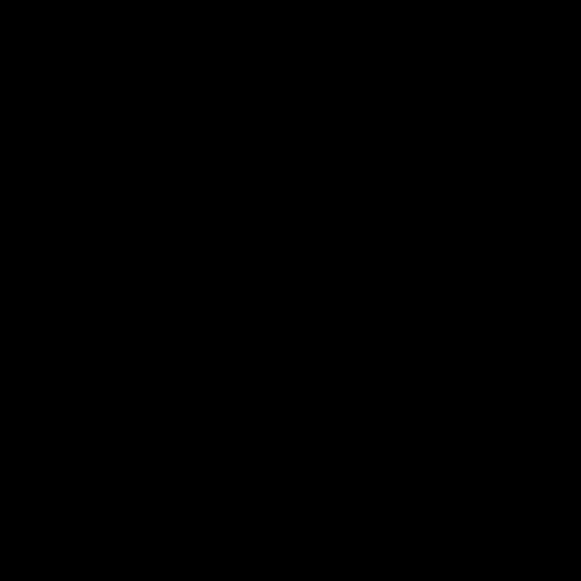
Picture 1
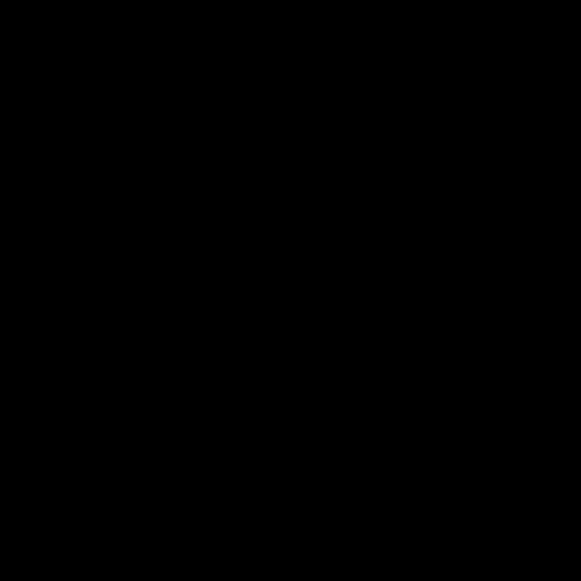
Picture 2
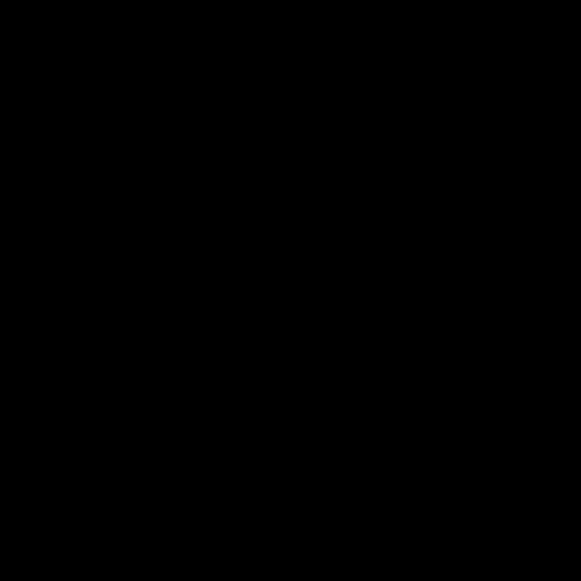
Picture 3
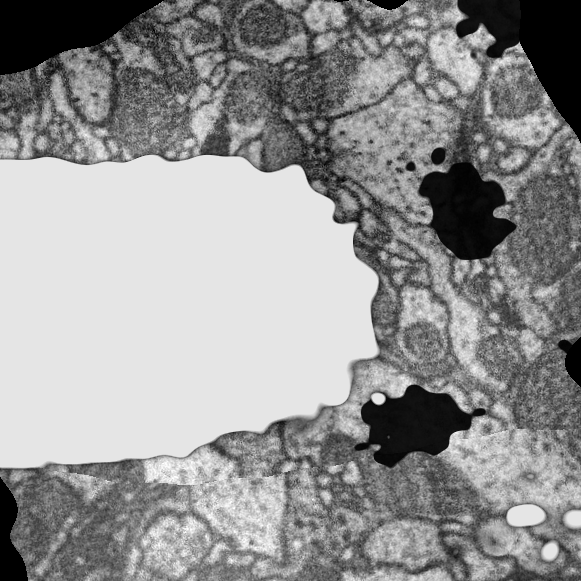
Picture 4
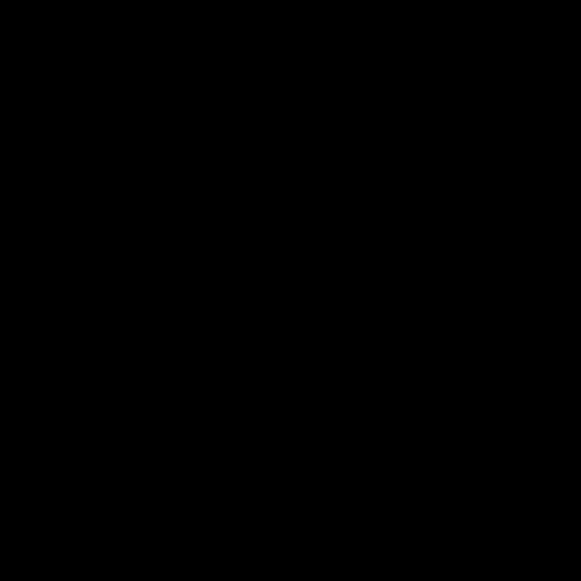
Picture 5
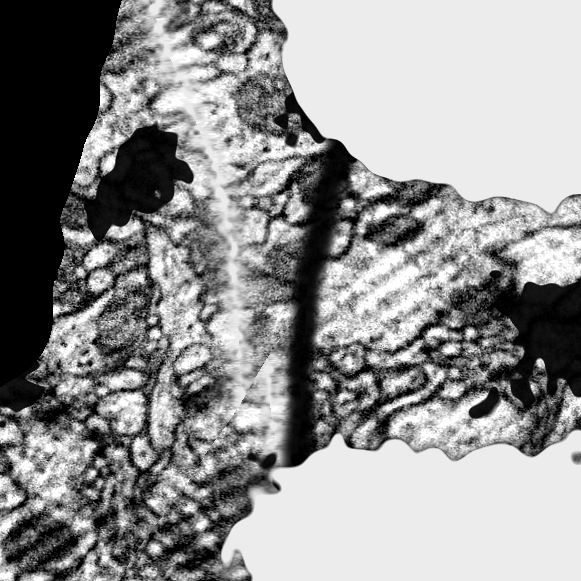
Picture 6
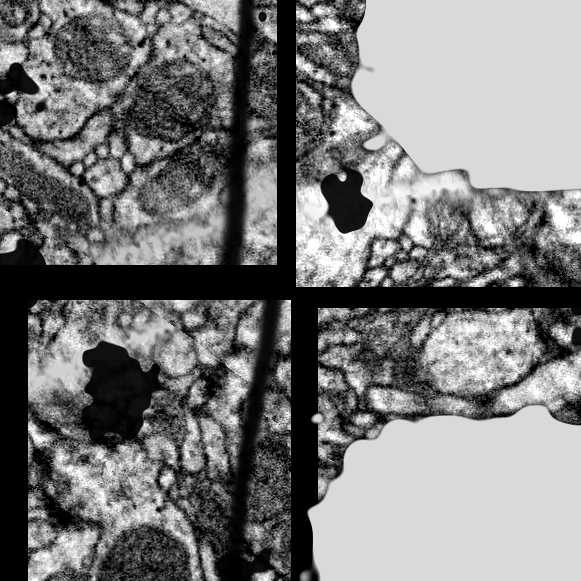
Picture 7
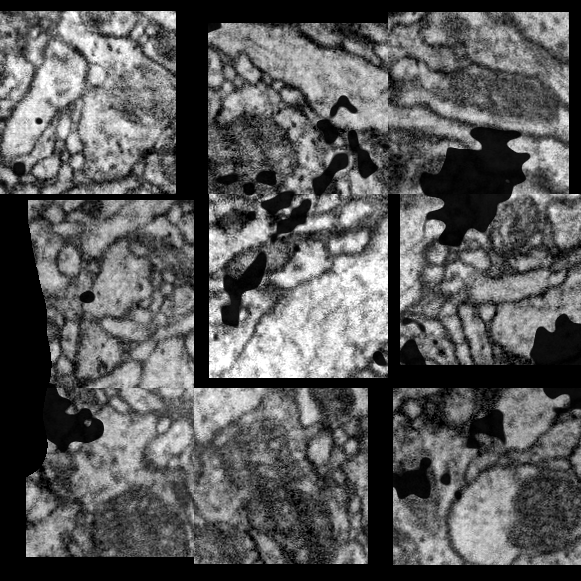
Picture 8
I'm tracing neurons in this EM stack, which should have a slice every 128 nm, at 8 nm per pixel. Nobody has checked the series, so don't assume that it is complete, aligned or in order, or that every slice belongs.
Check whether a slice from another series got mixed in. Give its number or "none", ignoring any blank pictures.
none

